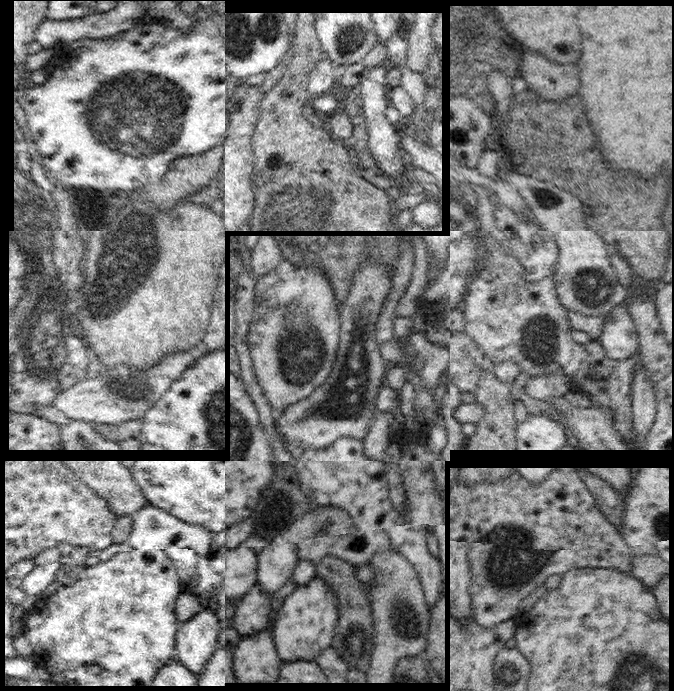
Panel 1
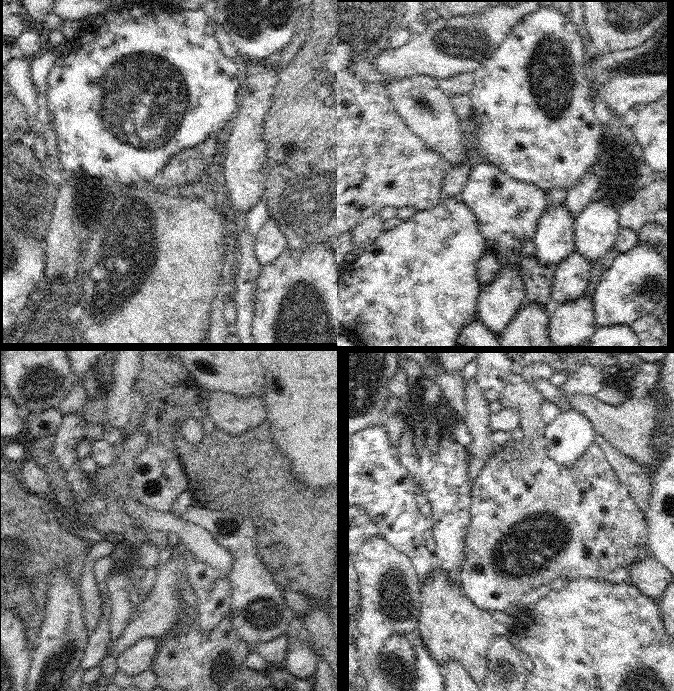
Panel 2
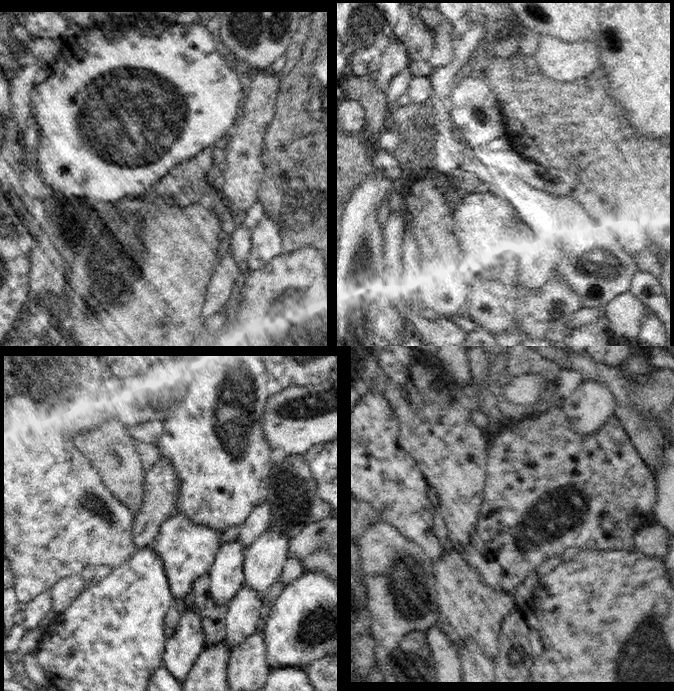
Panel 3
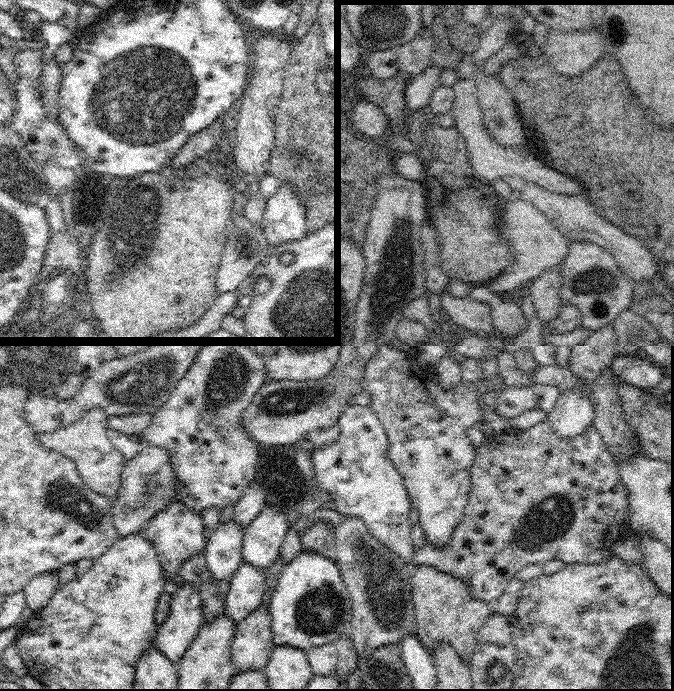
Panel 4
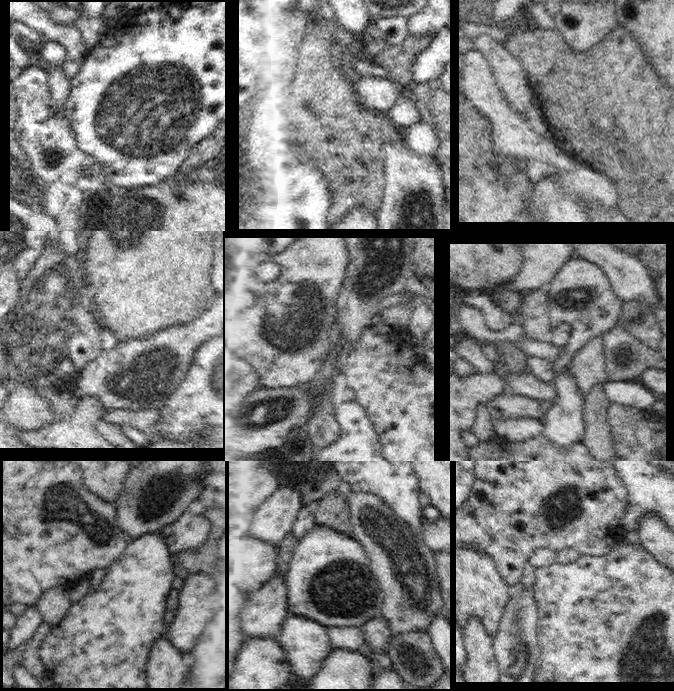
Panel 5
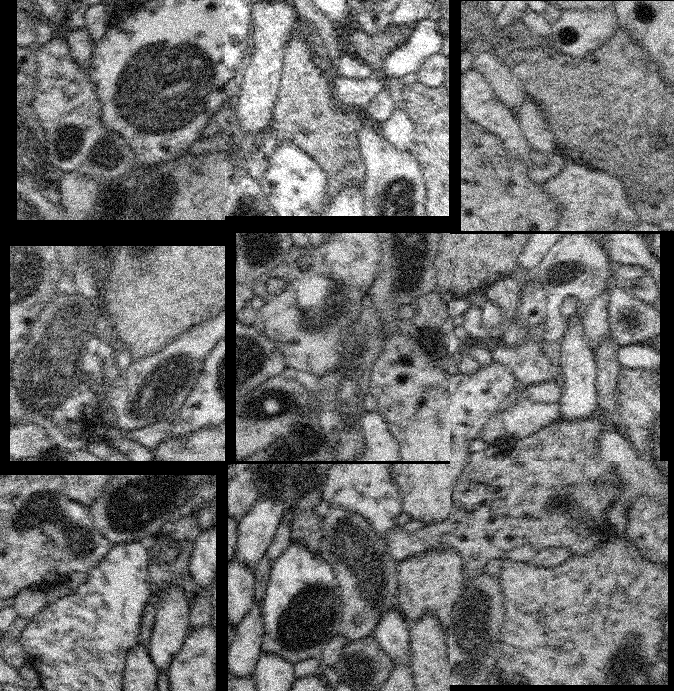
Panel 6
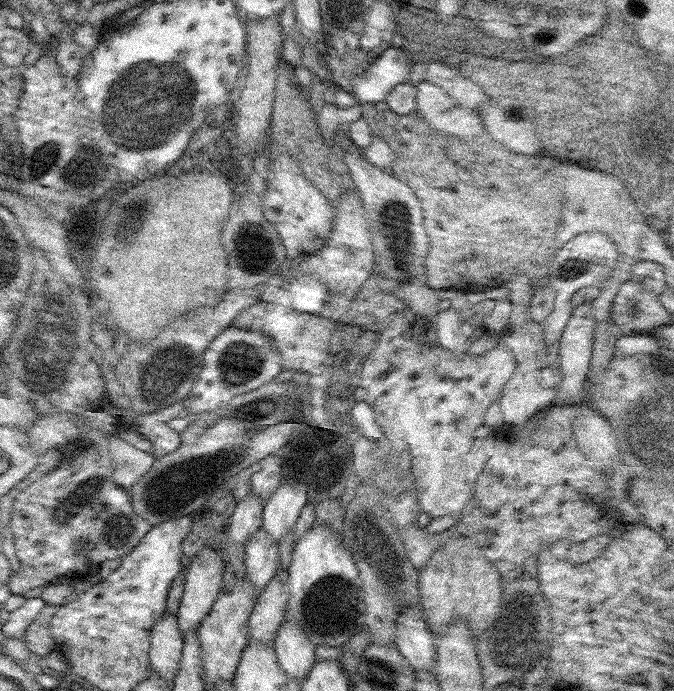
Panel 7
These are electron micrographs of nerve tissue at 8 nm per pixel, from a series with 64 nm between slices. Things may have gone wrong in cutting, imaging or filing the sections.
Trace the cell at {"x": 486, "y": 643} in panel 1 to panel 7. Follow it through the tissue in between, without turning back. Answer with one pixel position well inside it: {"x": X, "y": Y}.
{"x": 457, "y": 584}

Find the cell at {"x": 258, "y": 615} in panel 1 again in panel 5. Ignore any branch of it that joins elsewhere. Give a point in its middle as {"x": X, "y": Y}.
{"x": 257, "y": 558}

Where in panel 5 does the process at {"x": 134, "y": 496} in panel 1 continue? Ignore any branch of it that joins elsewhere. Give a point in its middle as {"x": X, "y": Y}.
{"x": 104, "y": 472}

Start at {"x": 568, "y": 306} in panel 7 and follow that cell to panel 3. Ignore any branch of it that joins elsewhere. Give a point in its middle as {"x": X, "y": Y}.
{"x": 594, "y": 265}

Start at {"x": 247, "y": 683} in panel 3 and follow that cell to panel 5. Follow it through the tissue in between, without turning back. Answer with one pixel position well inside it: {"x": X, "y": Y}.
{"x": 263, "y": 620}

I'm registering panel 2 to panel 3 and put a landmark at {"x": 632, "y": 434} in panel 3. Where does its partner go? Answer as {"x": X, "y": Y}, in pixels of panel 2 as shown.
{"x": 610, "y": 455}

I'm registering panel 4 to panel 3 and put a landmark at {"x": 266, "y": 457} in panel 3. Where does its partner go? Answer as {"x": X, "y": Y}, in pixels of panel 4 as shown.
{"x": 257, "y": 448}

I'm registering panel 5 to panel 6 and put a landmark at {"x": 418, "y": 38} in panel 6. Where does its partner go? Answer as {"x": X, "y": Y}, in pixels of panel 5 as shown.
{"x": 440, "y": 42}

